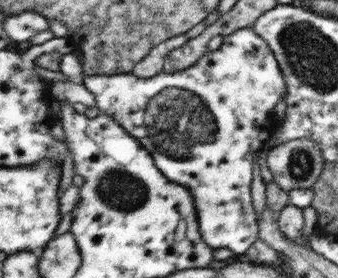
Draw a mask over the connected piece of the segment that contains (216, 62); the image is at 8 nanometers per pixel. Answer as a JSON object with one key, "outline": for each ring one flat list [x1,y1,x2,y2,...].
{"outline":[[252,27,237,29,233,34,224,36,222,45,216,50,208,50,193,66,179,72,160,72,151,78,139,78,131,72,121,75,93,75,83,76,85,88,96,100,96,106,99,107,101,114,112,116,133,138,137,139,141,146,153,157,154,164,163,175,169,178,169,181,177,182,185,186,193,198,195,198,195,211,197,211,197,220,199,222,199,233,202,240,209,247,229,248,234,254,243,254,249,250,258,240,258,222,251,197,251,183,253,182,253,160,259,150,266,148,266,143,271,138,277,128,278,120,273,113,277,102,286,96,287,85,283,78,283,73,279,68,279,63,274,57,269,45,263,40]]}

